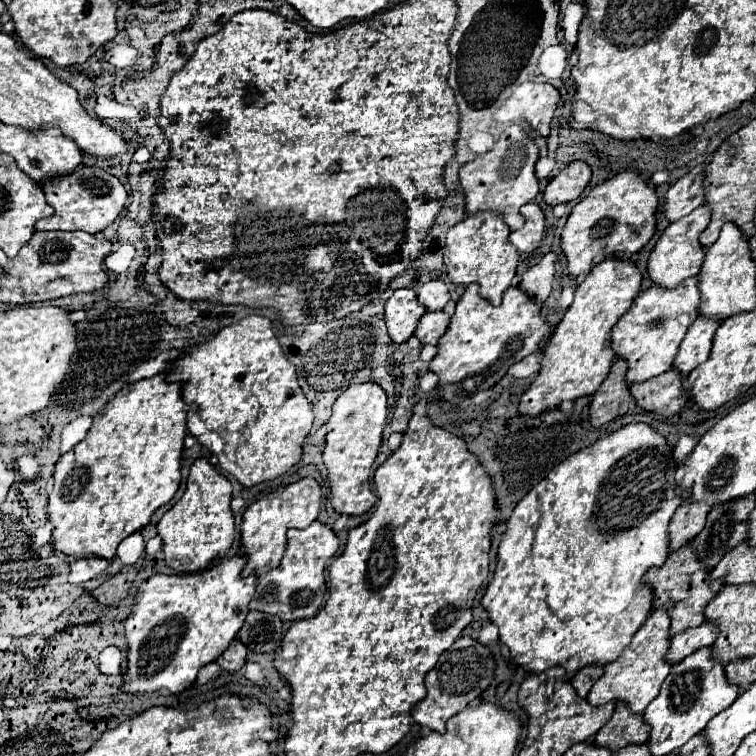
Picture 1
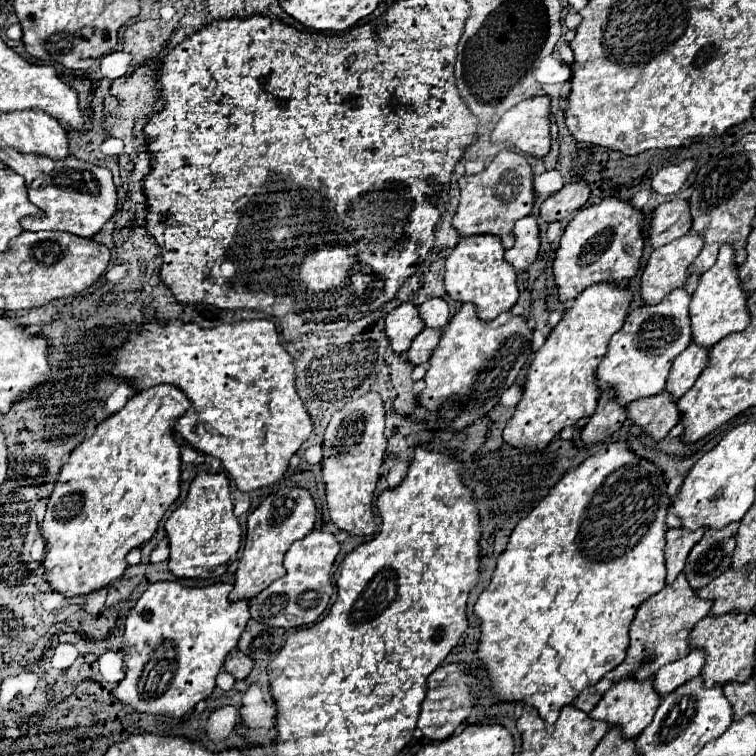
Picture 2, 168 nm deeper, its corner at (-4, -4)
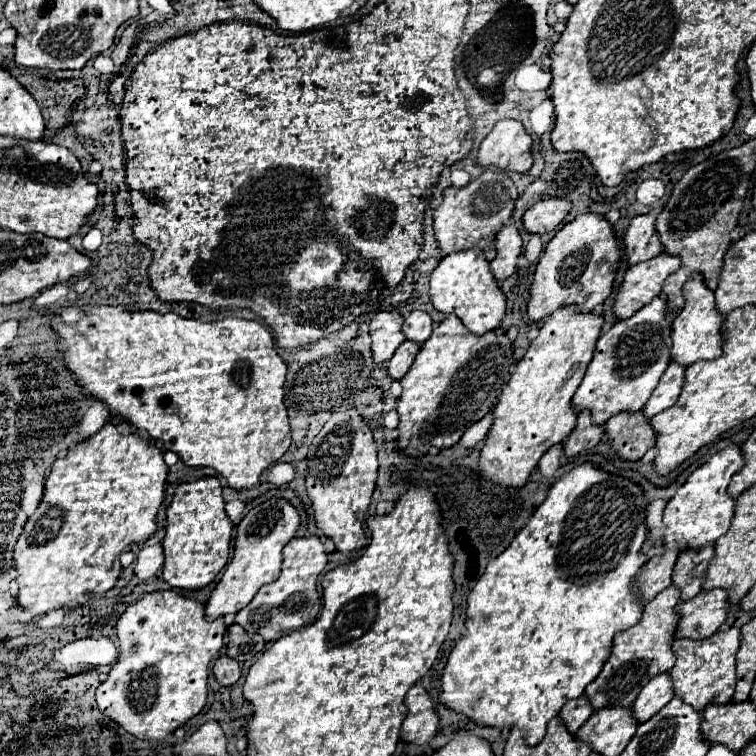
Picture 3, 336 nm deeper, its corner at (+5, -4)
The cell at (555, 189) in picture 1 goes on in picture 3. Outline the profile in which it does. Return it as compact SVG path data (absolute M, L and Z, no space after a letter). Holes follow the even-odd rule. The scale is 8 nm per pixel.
M543 198L523 214L523 226L533 234L545 234L557 228L569 210L571 202L567 198Z

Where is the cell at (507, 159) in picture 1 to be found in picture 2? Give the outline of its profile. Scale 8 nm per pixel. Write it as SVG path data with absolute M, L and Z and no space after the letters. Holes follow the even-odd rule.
M502 150L488 168L474 176L462 176L458 180L460 188L460 204L452 218L452 226L460 236L474 234L494 234L502 240L502 246L508 250L514 244L512 228L516 220L530 214L534 204L534 188L532 188L532 168L526 158L512 150Z

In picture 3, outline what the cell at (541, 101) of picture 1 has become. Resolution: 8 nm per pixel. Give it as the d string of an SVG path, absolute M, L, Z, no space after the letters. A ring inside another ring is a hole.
M499 120L481 142L477 152L477 164L527 172L533 164L531 146L533 140L519 120Z

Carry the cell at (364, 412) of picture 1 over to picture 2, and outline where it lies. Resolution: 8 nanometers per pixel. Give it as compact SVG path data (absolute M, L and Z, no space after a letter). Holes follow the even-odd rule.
M368 392L338 410L324 432L322 478L326 484L326 504L330 520L352 536L370 536L376 532L372 500L380 478L386 452L384 406L376 392Z

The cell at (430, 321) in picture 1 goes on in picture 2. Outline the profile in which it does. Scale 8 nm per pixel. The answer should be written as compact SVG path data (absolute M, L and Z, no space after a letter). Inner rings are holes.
M424 328L414 340L412 340L412 346L408 348L406 352L406 358L412 366L418 366L418 364L424 364L430 360L438 340L440 340L442 332L438 330L430 330L430 328Z

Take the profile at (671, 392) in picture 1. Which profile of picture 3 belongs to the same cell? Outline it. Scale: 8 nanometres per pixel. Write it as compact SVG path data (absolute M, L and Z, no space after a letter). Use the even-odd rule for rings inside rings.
M643 410L619 412L605 422L609 444L625 460L639 460L655 444L655 430Z

